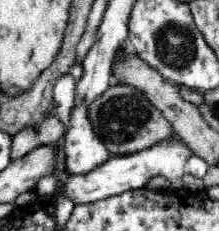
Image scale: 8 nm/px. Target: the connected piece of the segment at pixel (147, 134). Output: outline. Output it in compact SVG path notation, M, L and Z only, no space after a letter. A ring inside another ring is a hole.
M116 82L103 92L103 96L97 102L89 106L89 119L93 123L95 134L112 156L137 152L174 134L171 123L151 104L143 92L131 85Z

